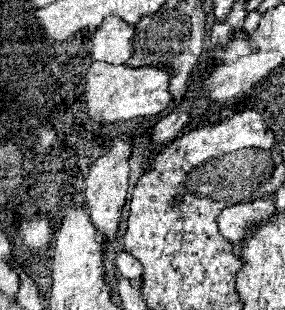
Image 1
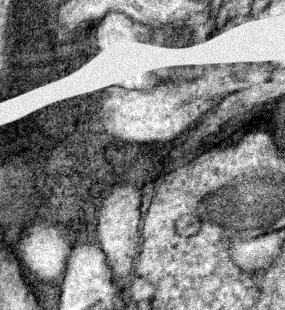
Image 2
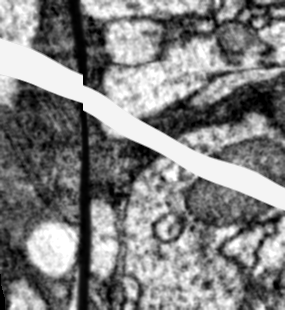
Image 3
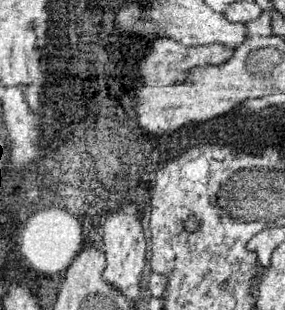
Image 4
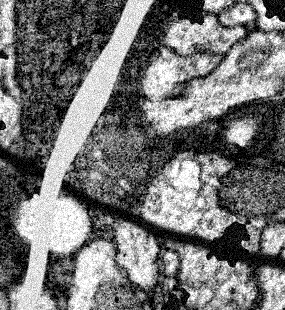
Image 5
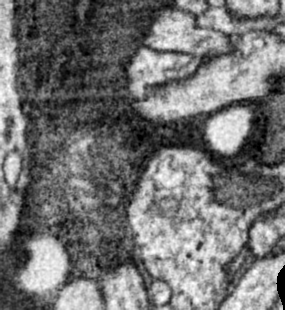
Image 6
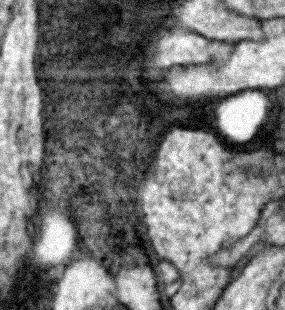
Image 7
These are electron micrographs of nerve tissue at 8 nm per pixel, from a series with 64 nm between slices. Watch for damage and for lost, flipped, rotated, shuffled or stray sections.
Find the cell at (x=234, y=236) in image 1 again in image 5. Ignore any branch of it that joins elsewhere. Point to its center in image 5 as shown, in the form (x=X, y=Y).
(x=275, y=238)

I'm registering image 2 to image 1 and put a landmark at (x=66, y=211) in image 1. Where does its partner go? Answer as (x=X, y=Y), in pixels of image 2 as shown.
(x=77, y=236)

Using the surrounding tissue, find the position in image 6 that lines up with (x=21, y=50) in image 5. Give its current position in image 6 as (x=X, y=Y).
(x=18, y=64)

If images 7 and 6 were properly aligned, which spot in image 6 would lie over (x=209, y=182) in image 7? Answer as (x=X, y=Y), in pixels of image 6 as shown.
(x=199, y=198)

